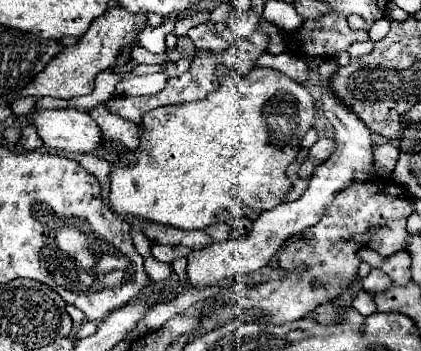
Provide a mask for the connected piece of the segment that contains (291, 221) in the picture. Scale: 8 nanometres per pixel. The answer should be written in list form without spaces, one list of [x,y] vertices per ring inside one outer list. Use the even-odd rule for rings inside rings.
[[[326,60],[318,66],[320,82],[322,82],[322,108],[324,108],[326,118],[334,126],[334,142],[336,142],[334,154],[328,160],[324,160],[322,164],[318,164],[318,168],[314,170],[314,174],[308,182],[306,192],[296,202],[278,204],[270,212],[264,212],[262,216],[258,216],[254,220],[254,226],[252,226],[248,238],[240,238],[240,240],[230,238],[226,242],[214,242],[208,248],[192,250],[188,254],[188,280],[194,288],[212,286],[224,278],[250,274],[250,272],[264,268],[276,256],[280,244],[284,244],[290,236],[318,224],[318,220],[322,218],[326,208],[332,204],[336,194],[342,192],[342,188],[348,188],[350,184],[354,184],[354,180],[364,180],[364,178],[376,174],[374,166],[372,166],[370,130],[366,128],[366,124],[362,124],[362,120],[354,112],[350,112],[344,104],[340,104],[340,100],[336,100],[336,96],[330,90],[330,76],[336,68],[338,68],[338,64],[334,60]]]

